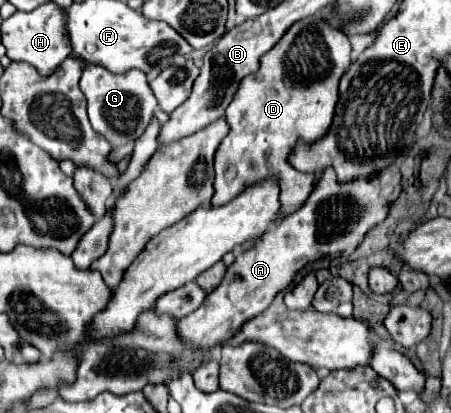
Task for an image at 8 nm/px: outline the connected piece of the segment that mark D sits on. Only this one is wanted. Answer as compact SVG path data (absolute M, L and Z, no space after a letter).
M300 20L260 58L260 68L240 82L224 116L230 124L230 132L218 146L214 158L216 178L212 206L222 206L248 186L272 176L284 192L284 198L280 198L282 218L304 204L320 174L304 174L292 168L288 156L292 148L296 148L296 142L312 144L330 130L338 102L338 82L352 62L350 52L348 36L336 30L336 26L328 26L324 20Z

